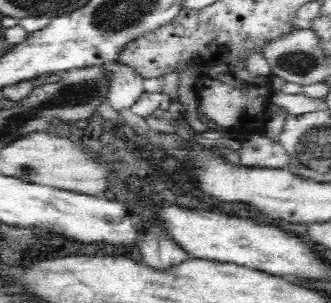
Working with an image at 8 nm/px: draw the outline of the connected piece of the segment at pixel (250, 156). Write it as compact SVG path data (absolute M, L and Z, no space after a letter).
M255 133L243 141L239 163L244 168L283 168L287 166L287 153L280 143Z

